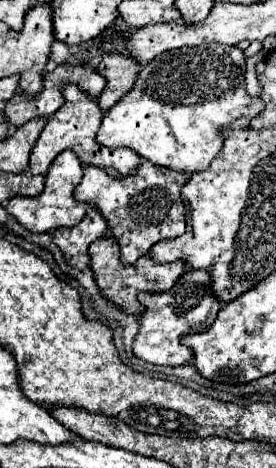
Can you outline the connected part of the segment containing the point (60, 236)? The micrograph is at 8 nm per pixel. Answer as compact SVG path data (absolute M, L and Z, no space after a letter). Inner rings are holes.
M91 208L85 218L73 228L61 228L53 234L53 242L65 252L65 258L71 266L83 270L89 266L89 244L107 234L105 216L97 208Z

